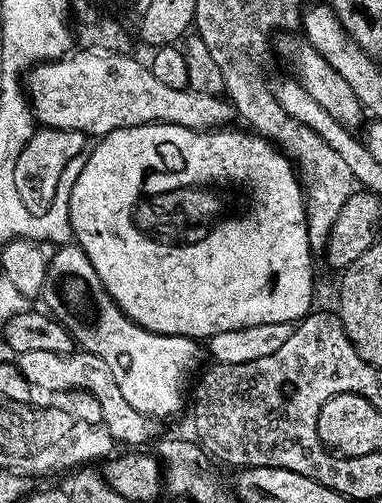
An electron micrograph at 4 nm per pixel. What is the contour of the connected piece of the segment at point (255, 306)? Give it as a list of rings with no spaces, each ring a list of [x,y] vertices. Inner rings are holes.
[[[148,122],[146,126],[119,128],[115,132],[104,135],[104,137],[98,141],[101,143],[99,143],[94,150],[92,147],[92,149],[88,151],[87,157],[83,161],[83,172],[79,172],[79,176],[73,179],[73,187],[71,188],[71,196],[69,197],[69,219],[71,220],[71,228],[73,229],[73,238],[75,239],[76,245],[81,247],[81,250],[87,256],[87,260],[91,260],[91,264],[95,268],[95,272],[103,284],[103,288],[115,300],[117,307],[122,310],[132,322],[139,324],[143,329],[150,330],[156,334],[174,334],[180,338],[207,340],[219,332],[231,332],[239,328],[251,328],[255,324],[279,324],[280,322],[296,323],[310,313],[311,307],[313,306],[311,305],[313,302],[313,254],[309,251],[309,249],[311,249],[309,225],[305,222],[305,196],[303,187],[299,181],[299,175],[292,161],[290,161],[286,155],[282,154],[280,149],[274,146],[268,138],[263,138],[260,134],[254,134],[252,132],[244,133],[245,134],[240,134],[237,128],[192,130],[191,128],[176,126],[170,122]]]

